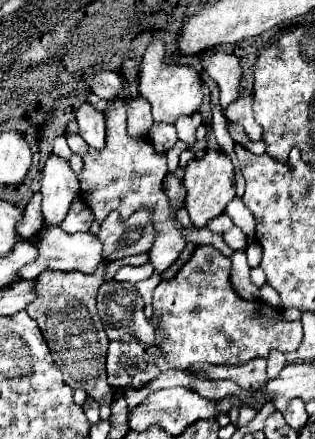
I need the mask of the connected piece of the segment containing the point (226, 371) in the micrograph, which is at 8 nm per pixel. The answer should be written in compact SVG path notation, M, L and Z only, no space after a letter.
M256 359L248 361L248 365L224 365L224 367L214 367L214 365L198 365L210 379L230 379L238 383L242 389L260 389L264 381L268 381L266 375L266 359Z

